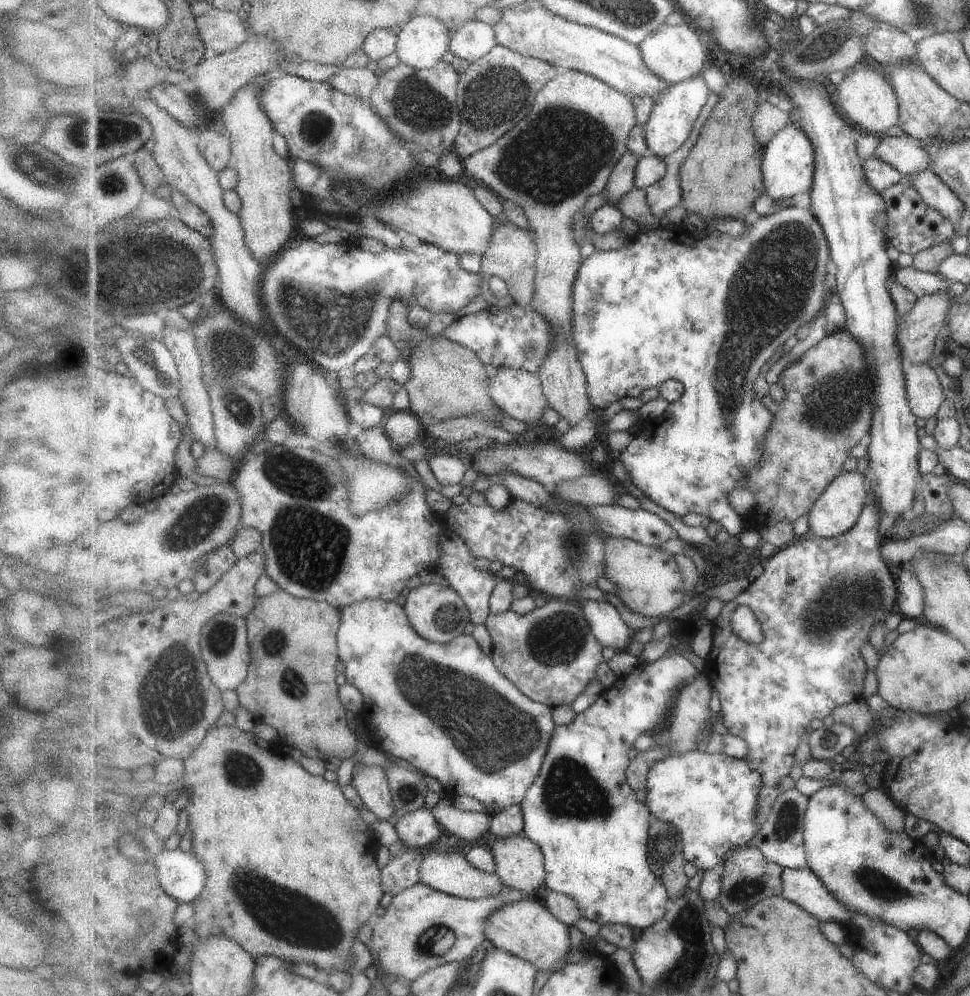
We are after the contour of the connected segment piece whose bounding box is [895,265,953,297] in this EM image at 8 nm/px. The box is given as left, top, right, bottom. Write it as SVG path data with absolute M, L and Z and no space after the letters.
M913 265L898 269L895 272L895 278L911 289L918 297L933 293L947 293L951 296L953 293L947 288L947 282L941 280L939 274L915 270Z

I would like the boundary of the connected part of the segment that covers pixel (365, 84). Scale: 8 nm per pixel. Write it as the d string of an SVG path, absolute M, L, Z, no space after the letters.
M343 67L334 74L329 84L342 93L355 93L362 101L370 102L370 97L377 88L378 78L367 67L356 70Z

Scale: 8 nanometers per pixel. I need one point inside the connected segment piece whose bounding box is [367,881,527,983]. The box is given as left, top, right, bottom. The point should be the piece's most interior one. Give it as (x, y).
(421, 929)

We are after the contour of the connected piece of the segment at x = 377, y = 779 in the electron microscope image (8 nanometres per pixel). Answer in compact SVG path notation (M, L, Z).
M379 765L366 766L360 771L355 769L351 784L361 798L364 808L373 812L377 820L392 823L396 808L392 799L392 787L385 769Z

